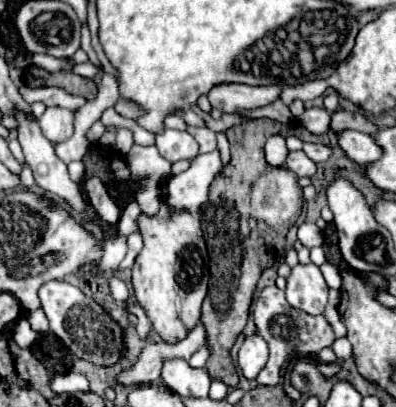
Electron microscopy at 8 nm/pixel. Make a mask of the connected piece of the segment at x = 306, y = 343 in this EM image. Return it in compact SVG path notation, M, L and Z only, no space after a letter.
M277 286L263 288L263 292L257 298L253 316L255 316L257 332L267 340L269 350L271 350L265 368L257 376L257 382L265 386L275 386L279 382L283 364L287 362L293 350L299 354L317 354L321 348L331 346L335 340L335 334L323 316L309 316L305 312L299 312L297 308L291 308L285 300L285 292L279 290Z

